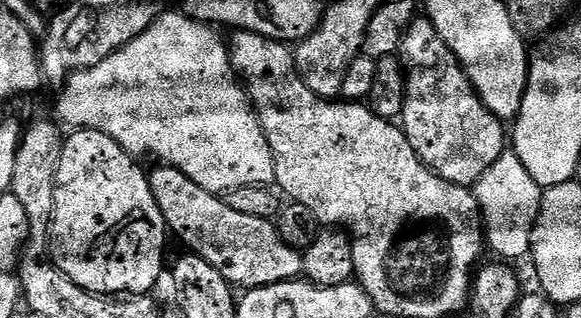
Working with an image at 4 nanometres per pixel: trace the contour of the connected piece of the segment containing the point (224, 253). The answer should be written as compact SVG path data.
M155 165L155 168L150 168L147 180L149 189L153 189L157 209L165 212L168 232L174 238L176 235L190 254L209 261L209 265L213 265L227 283L236 288L250 289L295 281L303 275L302 254L281 241L279 228L272 220L249 217L245 213L237 213L237 209L229 209L226 198L201 189L197 181L187 181L185 173L180 171L175 171L175 179L167 183L167 174L166 166Z

